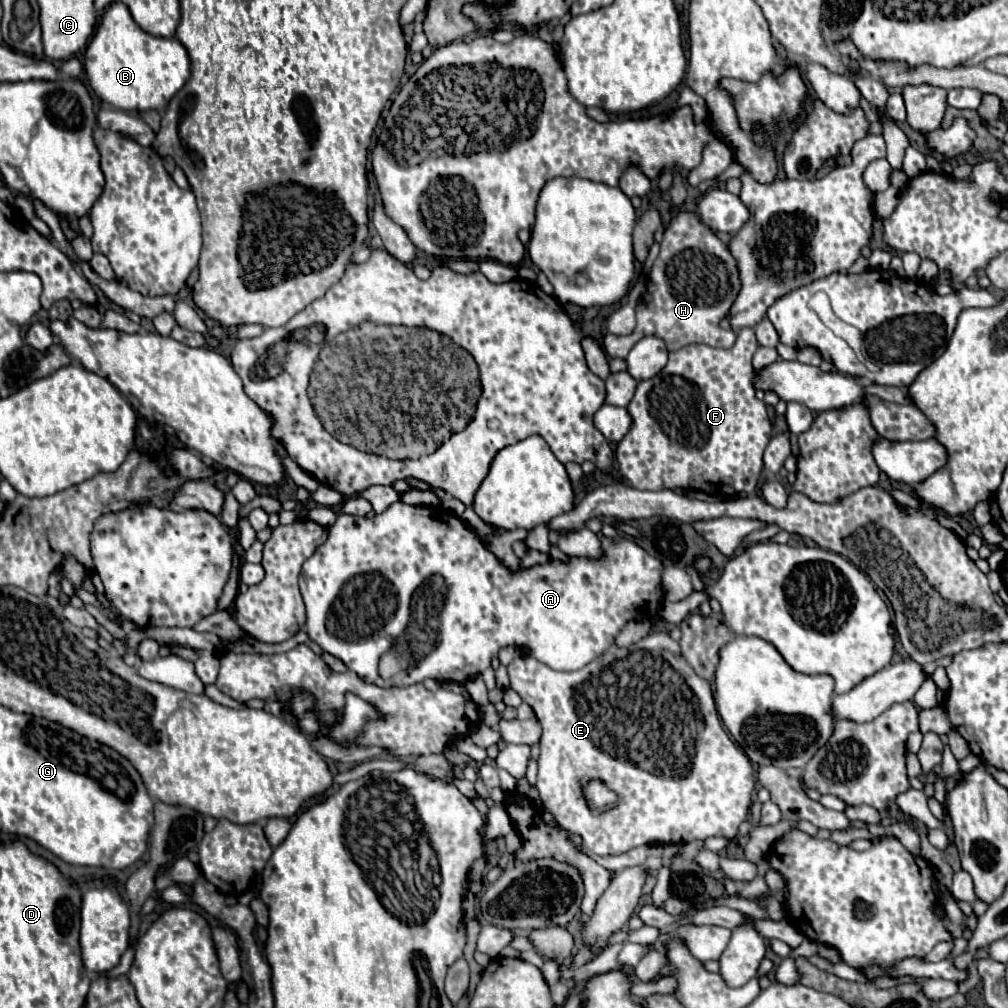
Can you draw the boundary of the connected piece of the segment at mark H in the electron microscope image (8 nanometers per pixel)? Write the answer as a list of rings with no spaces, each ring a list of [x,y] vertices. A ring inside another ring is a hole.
[[[679,211],[669,223],[659,257],[655,259],[647,279],[647,293],[643,303],[637,303],[637,327],[629,335],[605,335],[603,347],[609,357],[625,359],[629,349],[643,337],[653,335],[665,341],[669,351],[693,343],[705,343],[711,347],[731,347],[735,333],[719,327],[719,321],[727,315],[739,293],[739,273],[733,255],[725,243],[713,235],[713,231],[699,221],[695,213]]]

